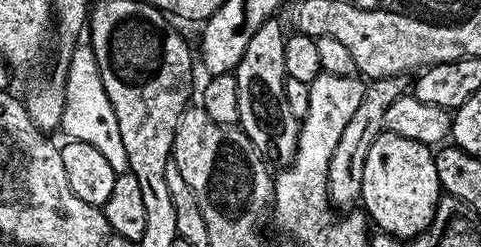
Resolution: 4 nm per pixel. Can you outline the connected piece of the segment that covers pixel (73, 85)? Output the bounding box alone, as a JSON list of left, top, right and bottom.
[59,44,128,175]

